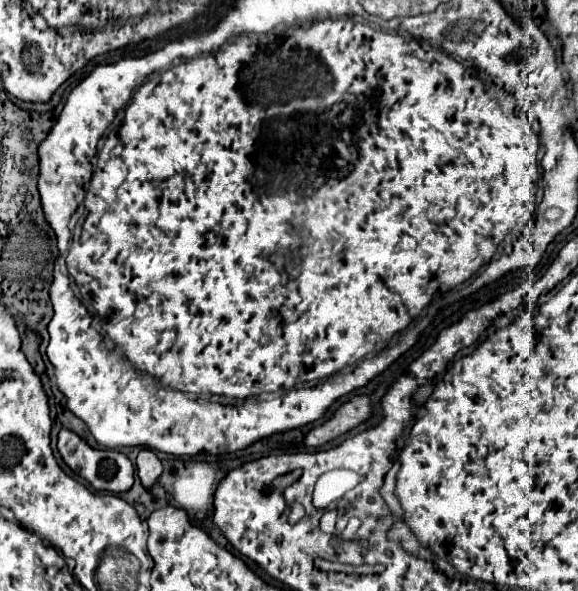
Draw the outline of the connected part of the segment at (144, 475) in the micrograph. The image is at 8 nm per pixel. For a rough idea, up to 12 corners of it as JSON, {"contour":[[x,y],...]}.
{"contour":[[151,449],[137,455],[137,475],[150,489],[163,467]]}

